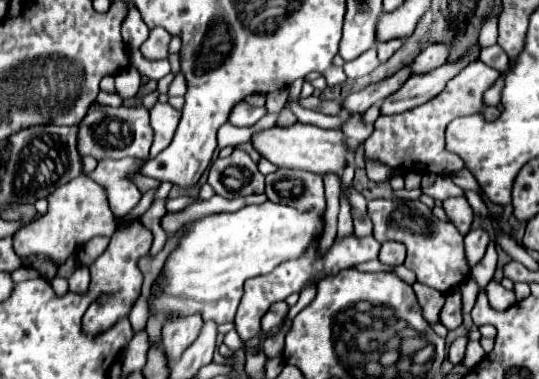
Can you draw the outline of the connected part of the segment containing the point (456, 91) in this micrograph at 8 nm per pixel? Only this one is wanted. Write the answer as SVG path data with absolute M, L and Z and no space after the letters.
M473 61L467 65L459 75L455 75L451 81L447 81L445 89L429 99L427 103L413 107L405 113L397 115L381 115L375 121L373 135L365 141L365 153L371 159L379 159L389 167L401 167L407 171L417 173L437 173L437 175L451 175L465 167L461 157L445 149L445 127L461 117L461 115L473 115L481 113L485 119L497 119L499 111L497 107L483 105L483 91L489 89L499 79L499 71L487 67L483 61Z

